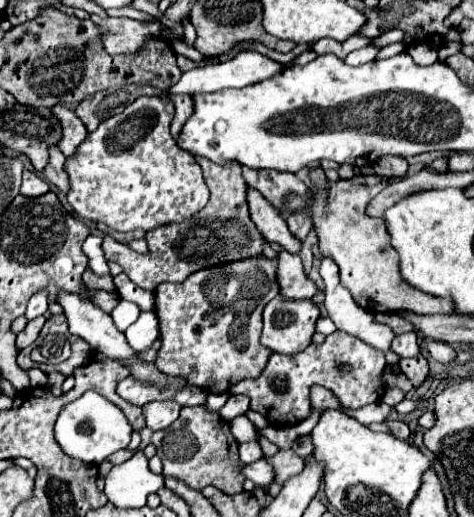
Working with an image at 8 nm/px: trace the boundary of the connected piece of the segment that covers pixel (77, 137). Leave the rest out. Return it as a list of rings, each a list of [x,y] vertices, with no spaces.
[[[52,106],[50,110],[62,126],[62,138],[58,142],[58,148],[64,152],[64,156],[74,154],[74,150],[78,148],[78,142],[82,142],[82,138],[86,138],[86,134],[88,134],[86,128],[82,126],[82,122],[74,114],[74,110],[68,110],[64,106]]]

